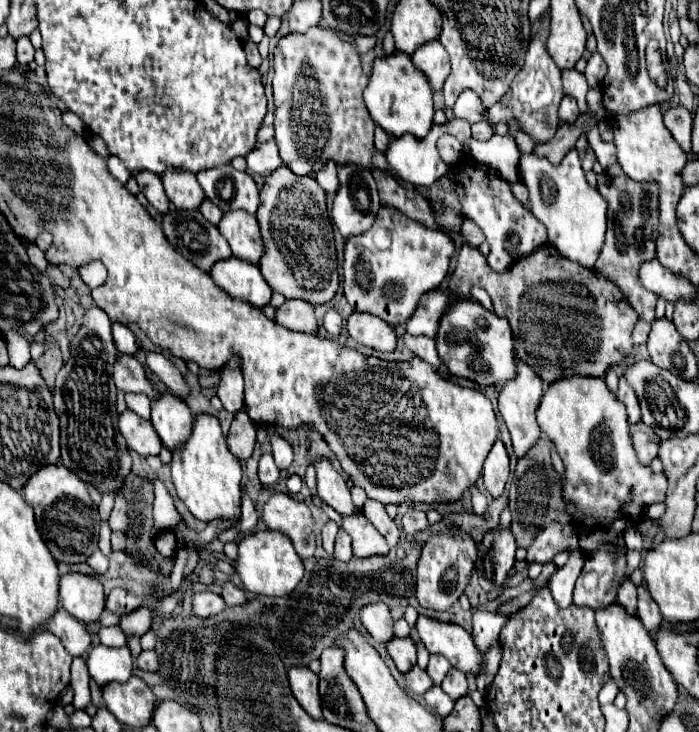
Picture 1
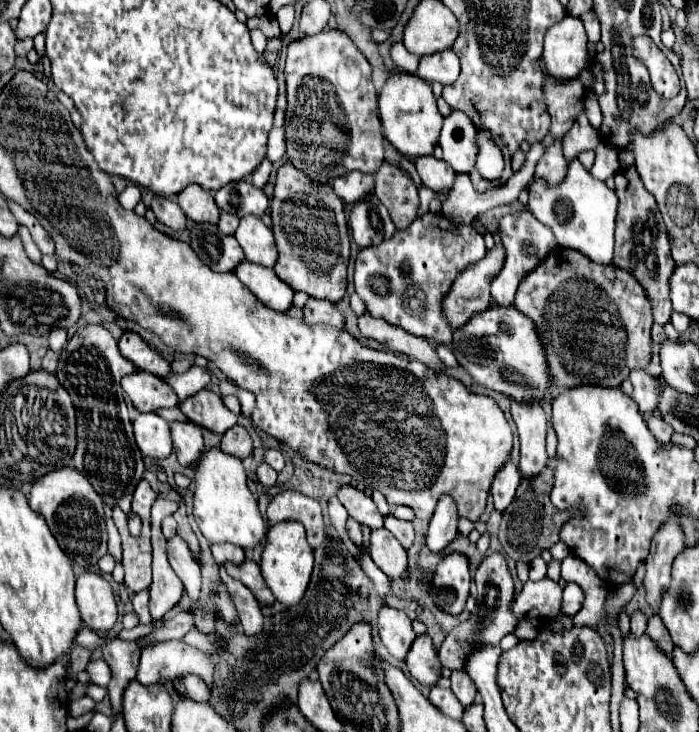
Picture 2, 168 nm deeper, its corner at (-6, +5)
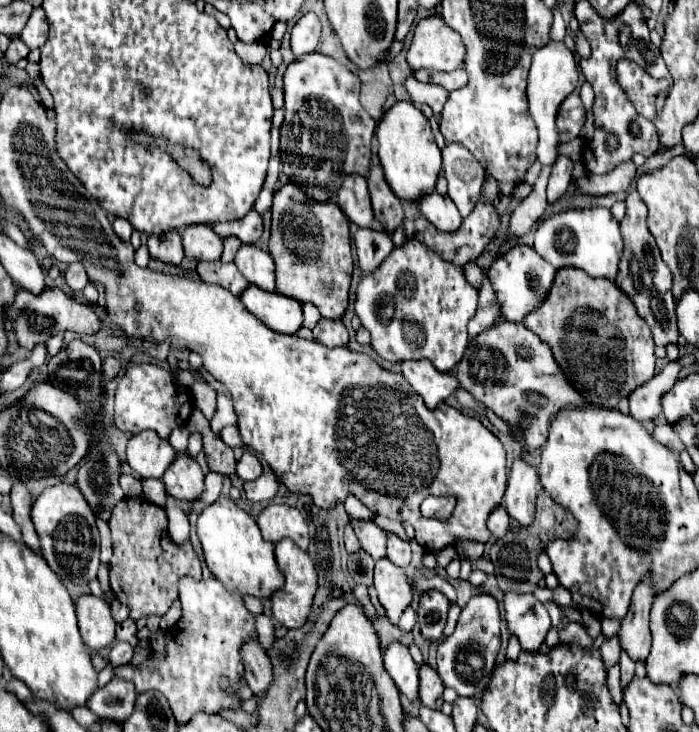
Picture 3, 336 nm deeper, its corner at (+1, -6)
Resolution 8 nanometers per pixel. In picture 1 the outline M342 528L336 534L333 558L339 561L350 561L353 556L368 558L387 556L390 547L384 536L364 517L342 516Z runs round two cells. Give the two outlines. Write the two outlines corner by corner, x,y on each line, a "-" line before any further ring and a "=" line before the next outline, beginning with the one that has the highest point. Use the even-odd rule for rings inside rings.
342,516
342,528
350,535
353,547
353,556
358,558
368,558
372,556
387,556
390,547
384,536
372,526
372,523
364,517
=
339,528
338,534
336,534
335,545
334,545
334,555
333,558
339,561
350,561
353,557
353,547
351,544
351,538
345,529

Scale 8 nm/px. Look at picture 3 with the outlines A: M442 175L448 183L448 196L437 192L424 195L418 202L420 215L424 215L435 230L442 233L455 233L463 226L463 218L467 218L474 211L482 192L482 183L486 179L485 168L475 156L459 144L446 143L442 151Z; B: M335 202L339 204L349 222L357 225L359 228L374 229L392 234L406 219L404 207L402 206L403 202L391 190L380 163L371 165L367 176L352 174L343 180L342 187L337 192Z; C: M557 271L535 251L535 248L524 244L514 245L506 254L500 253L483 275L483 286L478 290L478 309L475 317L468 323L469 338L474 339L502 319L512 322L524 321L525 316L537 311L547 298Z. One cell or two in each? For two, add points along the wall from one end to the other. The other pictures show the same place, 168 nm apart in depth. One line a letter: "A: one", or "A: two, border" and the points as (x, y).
A: two, border (448, 196), (458, 212), (464, 217)
B: two, border (366, 176), (365, 180), (372, 211), (386, 231)
C: two, border (486, 272), (488, 281), (499, 304), (499, 313), (502, 318)

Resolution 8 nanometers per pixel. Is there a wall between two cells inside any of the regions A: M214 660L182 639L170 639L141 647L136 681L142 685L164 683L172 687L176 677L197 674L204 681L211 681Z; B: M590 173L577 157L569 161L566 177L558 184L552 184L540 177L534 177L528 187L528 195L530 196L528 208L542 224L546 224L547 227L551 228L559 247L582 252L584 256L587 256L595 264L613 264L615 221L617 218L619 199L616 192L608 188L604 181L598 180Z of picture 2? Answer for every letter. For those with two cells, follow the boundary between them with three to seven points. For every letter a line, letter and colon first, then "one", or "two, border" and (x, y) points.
A: one
B: one

